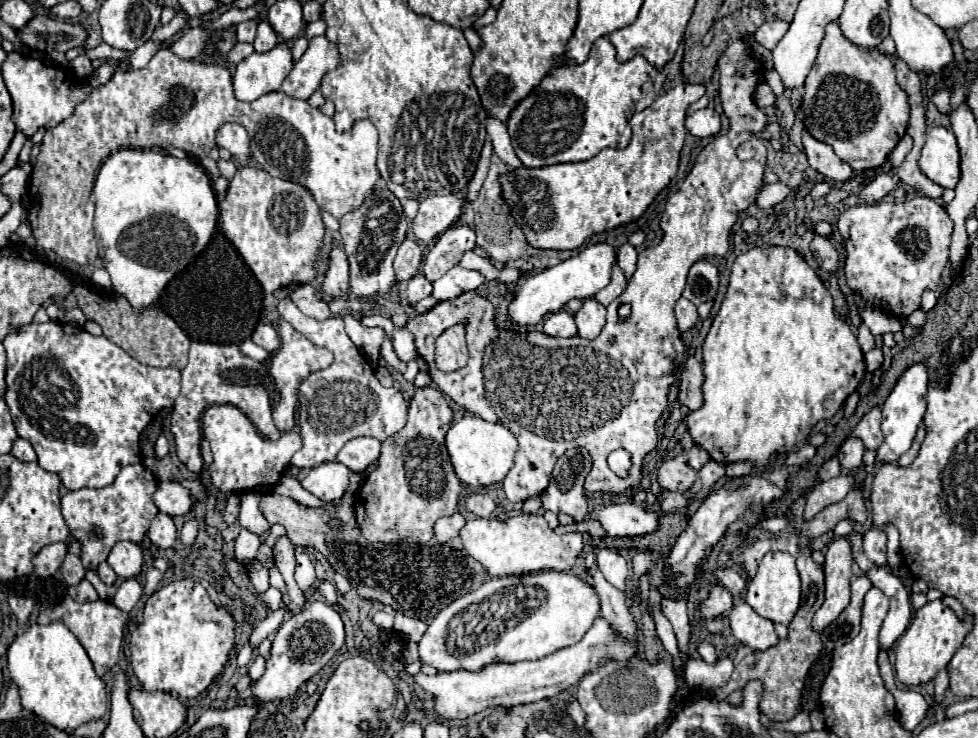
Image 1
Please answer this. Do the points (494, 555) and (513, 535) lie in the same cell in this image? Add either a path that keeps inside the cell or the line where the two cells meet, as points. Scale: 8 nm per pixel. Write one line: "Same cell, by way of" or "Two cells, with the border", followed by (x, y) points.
Same cell, by way of (504, 544)

